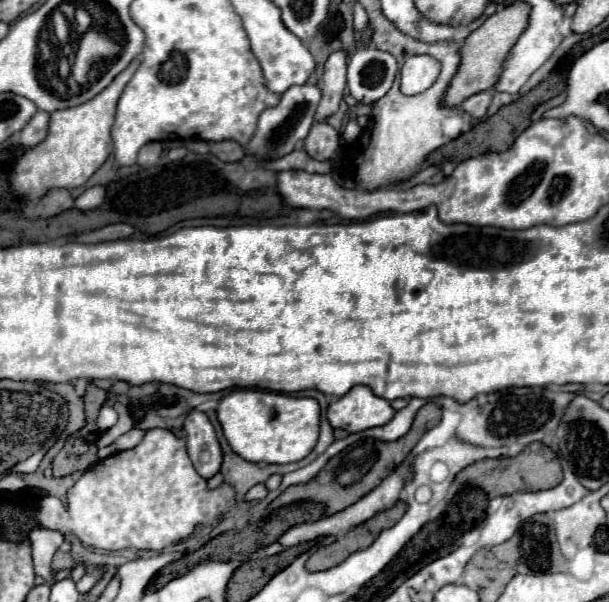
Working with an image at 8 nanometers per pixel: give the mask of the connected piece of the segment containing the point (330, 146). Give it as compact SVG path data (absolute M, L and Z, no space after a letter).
M315 122L305 138L305 152L315 160L329 160L339 150L339 132L327 122Z

